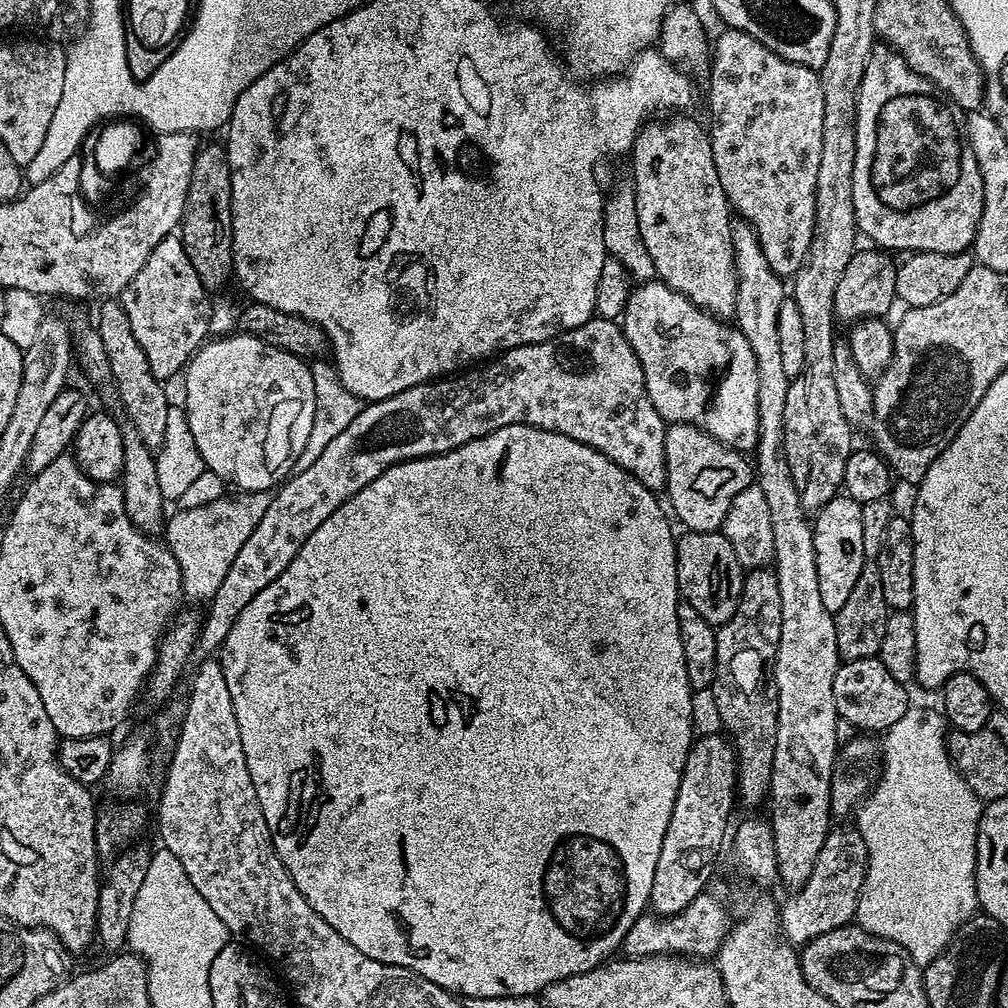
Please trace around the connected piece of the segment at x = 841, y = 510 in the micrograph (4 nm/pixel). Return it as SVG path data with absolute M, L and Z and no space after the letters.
M837 494L815 516L812 541L818 566L818 591L822 594L822 606L835 614L842 610L846 597L854 590L854 582L858 582L858 574L862 574L862 566L866 563L862 542L862 506L847 494Z

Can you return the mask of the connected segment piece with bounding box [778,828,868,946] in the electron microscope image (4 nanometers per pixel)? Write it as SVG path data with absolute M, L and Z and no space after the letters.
M844 828L841 832L836 830L829 831L826 842L816 859L814 870L810 878L799 890L791 893L789 898L778 912L778 926L782 931L784 938L793 945L803 946L808 941L818 938L835 928L842 928L853 923L856 907L860 901L860 895L864 889L864 879L868 873L868 847L864 837L859 831Z

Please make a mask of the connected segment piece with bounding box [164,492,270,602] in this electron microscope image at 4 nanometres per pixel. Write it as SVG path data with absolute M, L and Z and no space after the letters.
M250 492L247 494L236 494L233 500L223 498L221 500L212 501L209 504L198 506L196 509L180 508L176 513L169 515L166 520L166 547L171 555L180 565L183 575L183 589L188 595L194 594L196 601L210 602L217 593L222 579L226 576L227 570L234 562L234 558L238 556L238 551L242 550L242 546L246 544L247 538L254 534L254 526L258 526L258 522L262 518L262 514L266 514L270 496L268 492Z

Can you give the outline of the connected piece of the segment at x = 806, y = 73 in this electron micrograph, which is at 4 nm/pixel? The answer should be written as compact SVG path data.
M725 27L720 37L715 37L714 47L710 52L710 77L712 85L708 88L708 98L712 102L712 116L716 119L717 128L711 129L712 157L718 170L718 178L722 182L724 192L728 195L728 203L737 213L748 212L747 219L754 229L758 242L762 246L762 254L768 265L781 278L791 277L804 263L808 255L808 247L814 234L816 221L816 183L818 182L818 162L822 162L822 86L820 77L815 71L801 64L784 60L777 52L771 52L762 42L758 42L750 34L737 28Z

